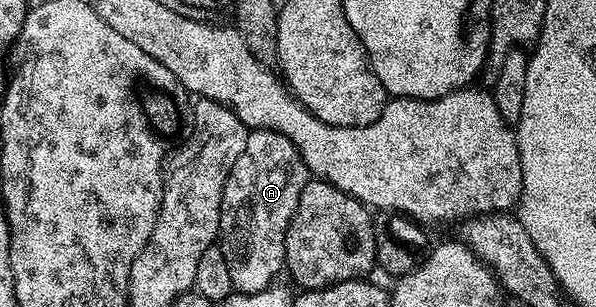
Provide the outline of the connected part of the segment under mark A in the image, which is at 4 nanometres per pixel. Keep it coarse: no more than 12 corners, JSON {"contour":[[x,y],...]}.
{"contour":[[251,130],[224,181],[217,242],[234,291],[283,274],[308,172]]}

